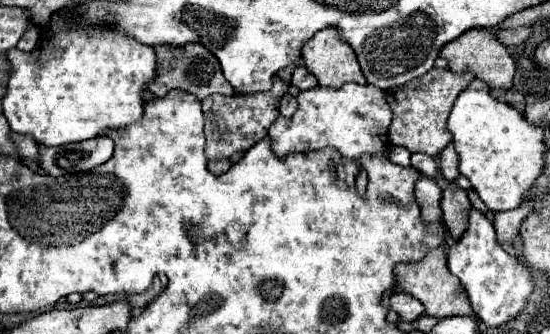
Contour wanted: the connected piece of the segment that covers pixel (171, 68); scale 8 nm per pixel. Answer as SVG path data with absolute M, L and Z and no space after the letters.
M187 43L183 47L173 47L173 45L153 45L155 55L157 55L157 71L155 79L147 85L147 89L155 97L165 97L171 89L181 89L191 95L195 95L199 101L213 93L229 93L229 83L223 79L223 71L219 67L219 61L207 47L201 43Z

